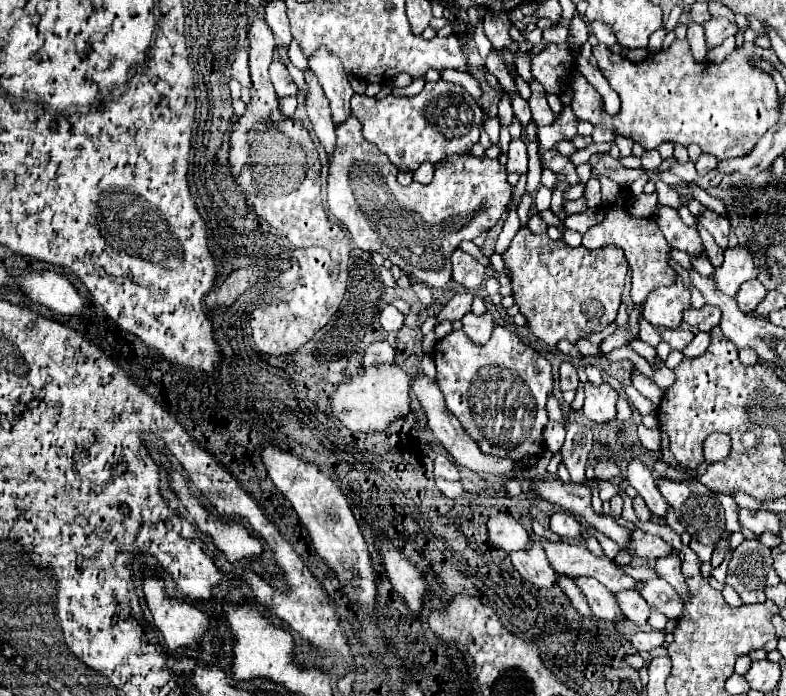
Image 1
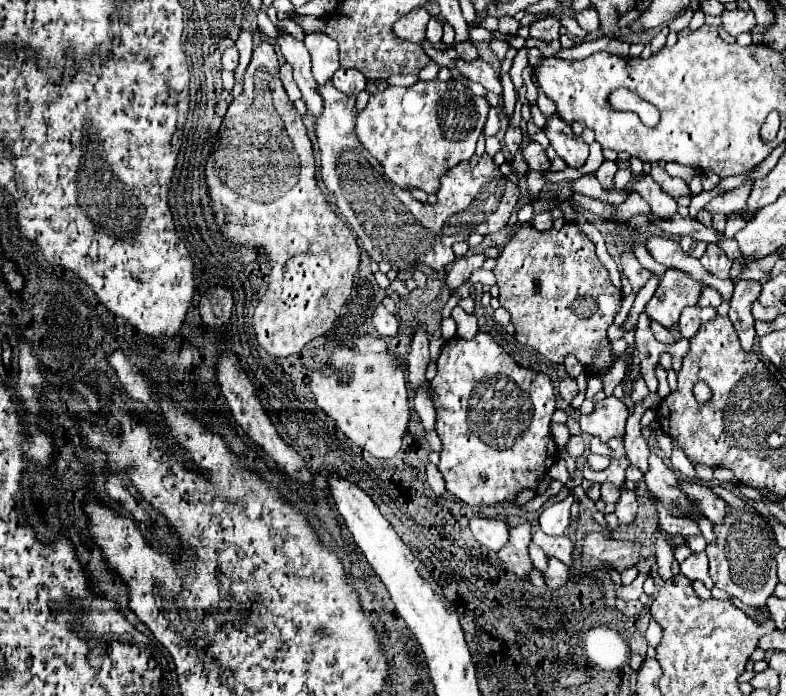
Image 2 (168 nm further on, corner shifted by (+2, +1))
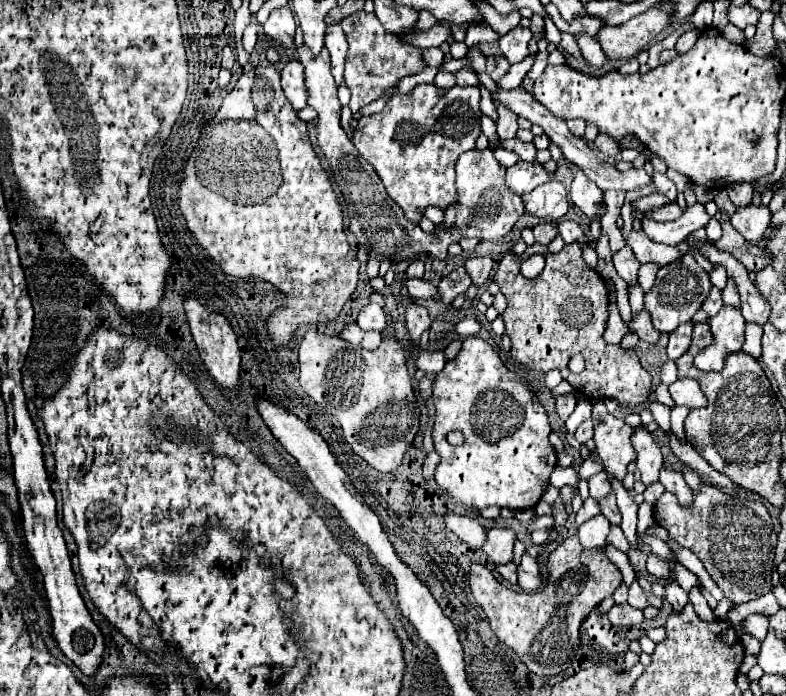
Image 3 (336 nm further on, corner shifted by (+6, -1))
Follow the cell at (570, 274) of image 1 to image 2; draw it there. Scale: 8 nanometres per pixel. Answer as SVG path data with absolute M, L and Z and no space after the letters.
M530 223L518 225L516 233L504 245L498 257L494 275L500 287L500 305L510 311L512 323L516 327L516 339L520 343L534 347L552 363L562 363L562 359L572 353L588 373L606 371L612 365L616 357L612 355L606 329L614 323L614 315L620 311L622 295L620 289L612 285L608 269L598 261L594 243L576 225L566 223L560 231L538 231Z

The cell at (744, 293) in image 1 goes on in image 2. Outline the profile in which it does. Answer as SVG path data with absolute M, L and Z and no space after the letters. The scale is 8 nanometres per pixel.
M740 279L734 287L734 295L730 301L728 317L732 319L736 333L740 337L740 345L744 351L752 351L754 345L754 317L752 317L752 303L760 297L762 283L760 281L744 281Z

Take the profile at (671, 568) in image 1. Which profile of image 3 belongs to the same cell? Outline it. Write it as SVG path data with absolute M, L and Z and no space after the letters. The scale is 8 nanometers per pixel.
M670 581L670 583L666 585L666 599L670 601L674 613L680 613L682 607L688 603L688 593L686 593L676 581Z

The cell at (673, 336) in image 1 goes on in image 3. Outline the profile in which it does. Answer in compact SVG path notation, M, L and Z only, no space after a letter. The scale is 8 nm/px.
M644 309L632 317L632 321L630 321L628 329L630 329L632 333L636 333L636 335L640 337L640 341L656 343L656 341L660 339L660 333L652 327L650 315L648 315L648 311L644 311Z

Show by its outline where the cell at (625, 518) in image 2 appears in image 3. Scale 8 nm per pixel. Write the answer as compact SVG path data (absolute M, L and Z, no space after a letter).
M610 493L610 495L602 497L602 499L598 499L598 503L600 503L602 515L604 515L612 525L620 525L620 511L618 511L618 507L616 507L616 497Z

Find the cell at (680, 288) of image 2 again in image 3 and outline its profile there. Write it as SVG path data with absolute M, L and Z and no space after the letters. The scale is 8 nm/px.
M686 253L676 263L668 263L658 271L654 287L644 295L644 309L652 315L652 323L660 333L672 333L680 323L692 319L710 295L710 289L712 283L708 273L696 263L692 253Z

